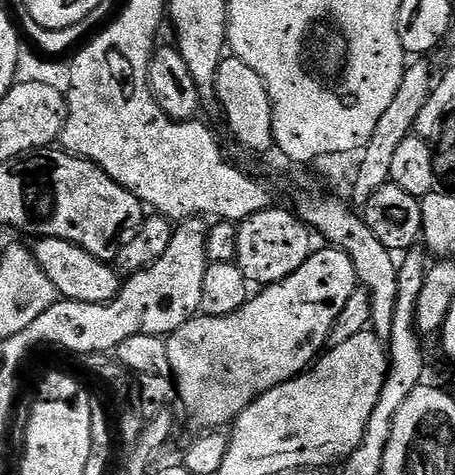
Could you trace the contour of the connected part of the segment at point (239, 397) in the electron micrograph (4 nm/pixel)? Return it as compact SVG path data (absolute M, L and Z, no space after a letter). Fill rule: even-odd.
M335 246L323 247L322 251L321 248L314 250L309 260L299 265L291 277L262 286L258 290L261 292L258 295L256 292L234 315L211 317L198 314L168 336L167 357L171 378L177 388L177 399L191 414L197 415L201 429L217 429L225 425L221 423L232 424L247 405L263 393L309 370L326 350L331 329L359 284L347 252Z

